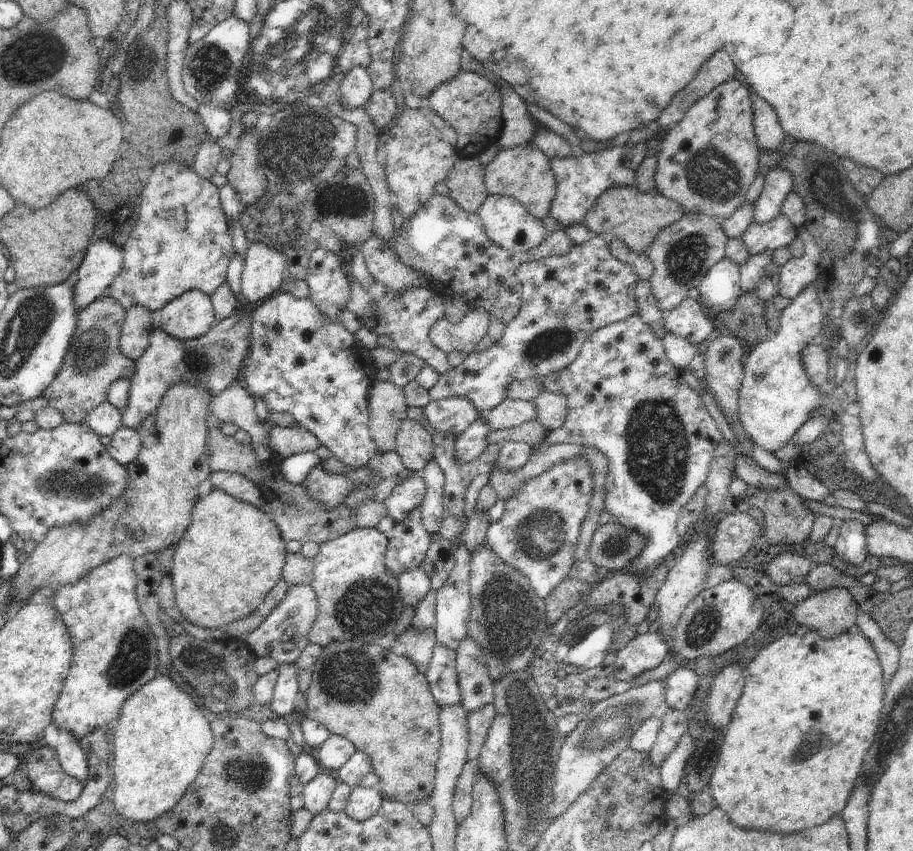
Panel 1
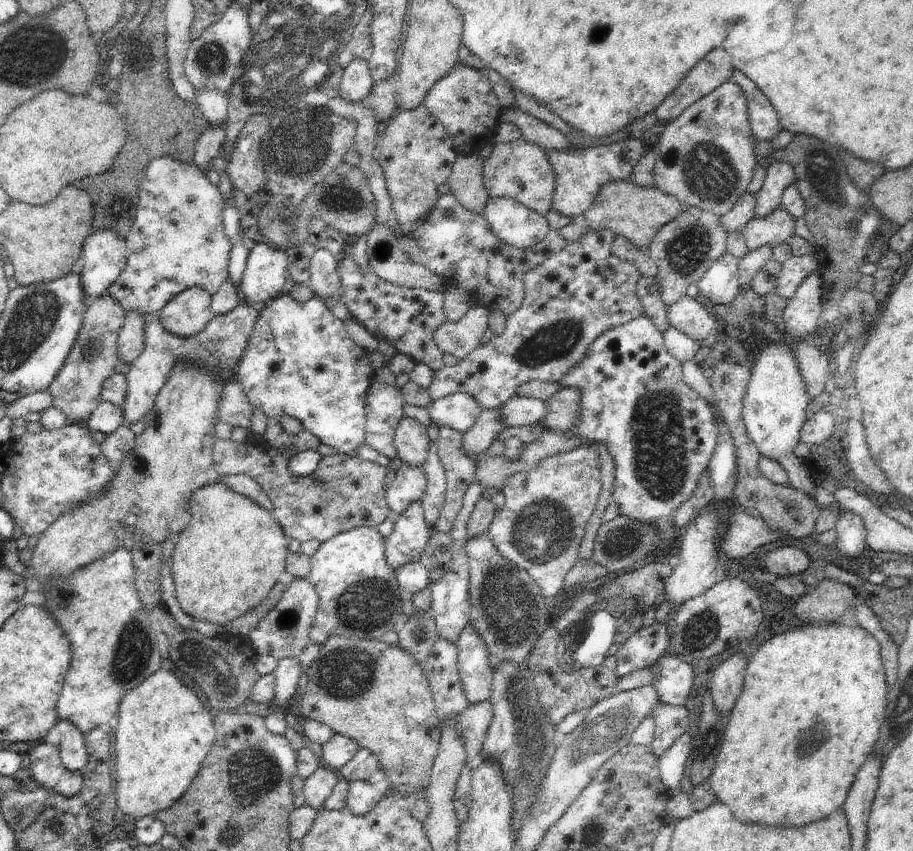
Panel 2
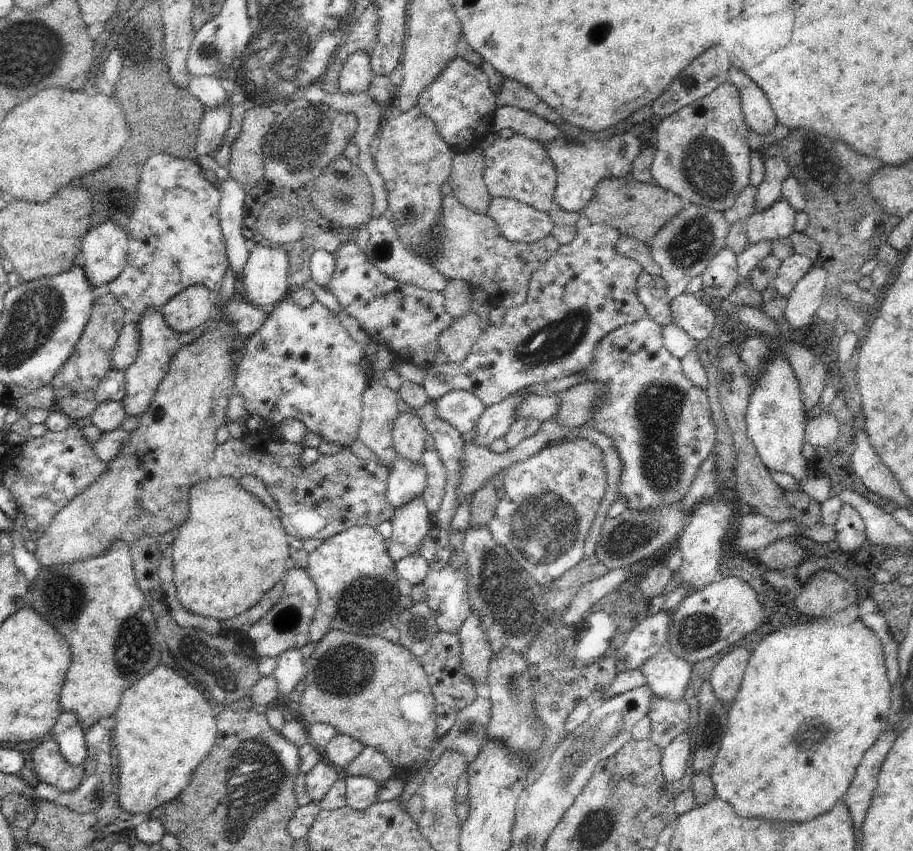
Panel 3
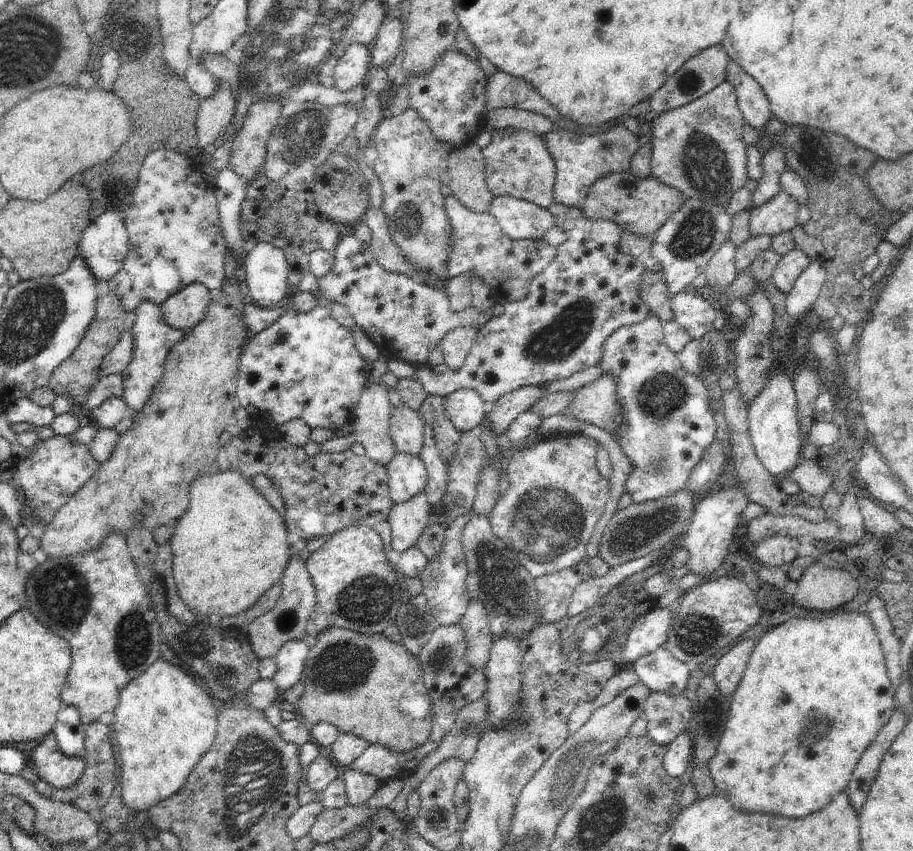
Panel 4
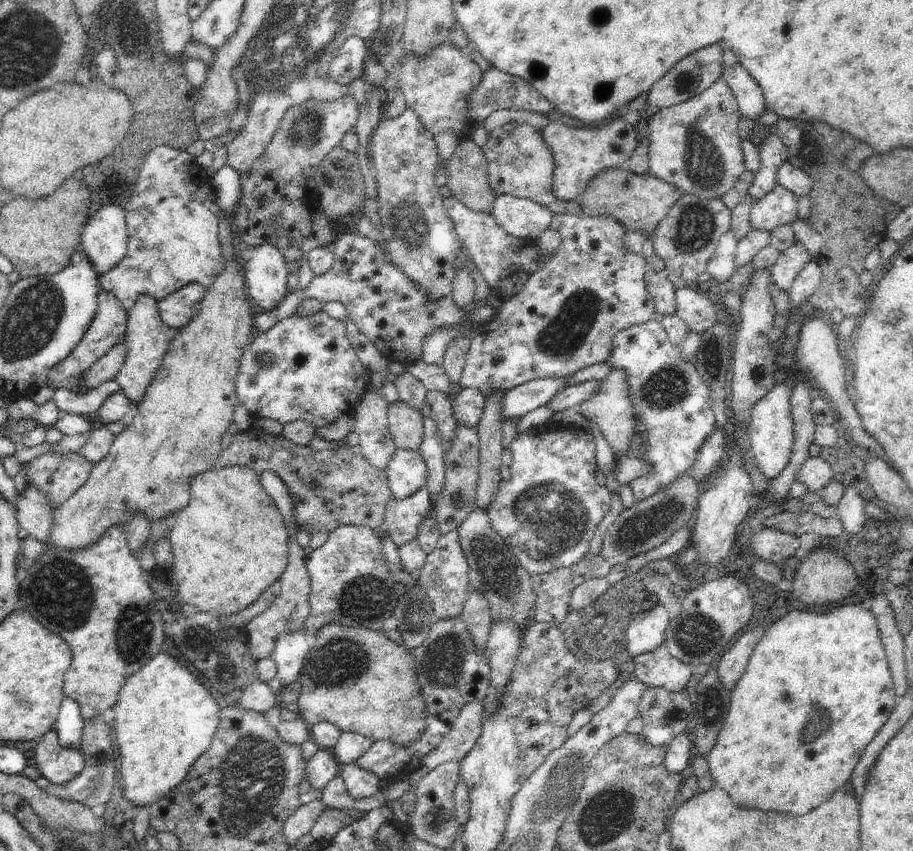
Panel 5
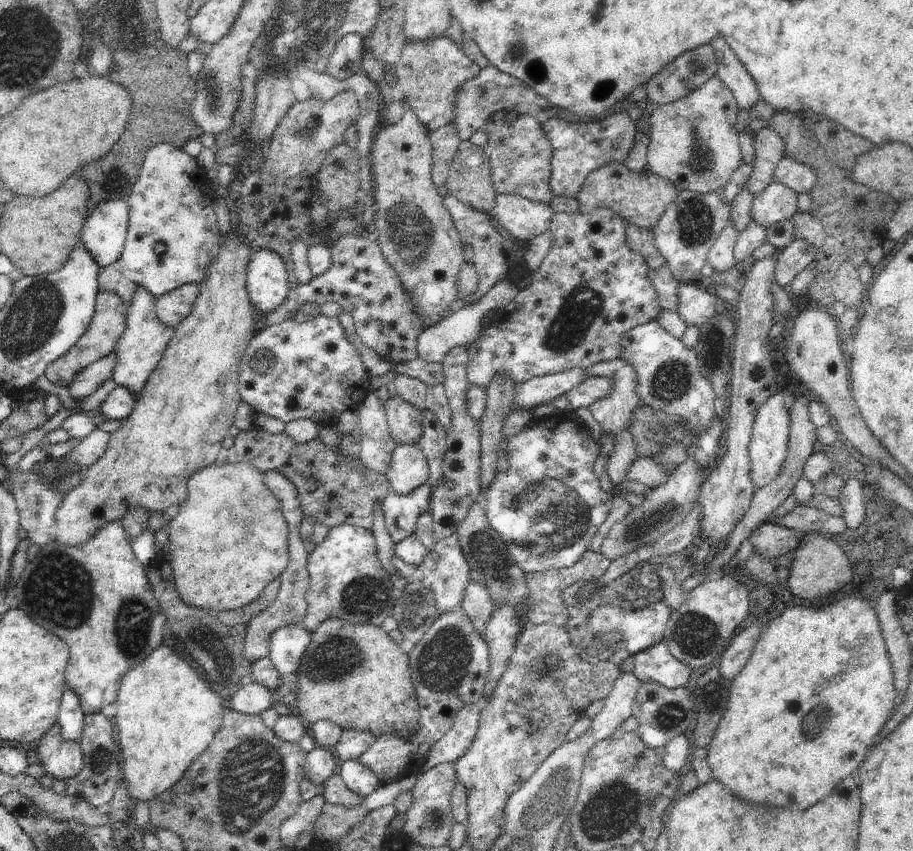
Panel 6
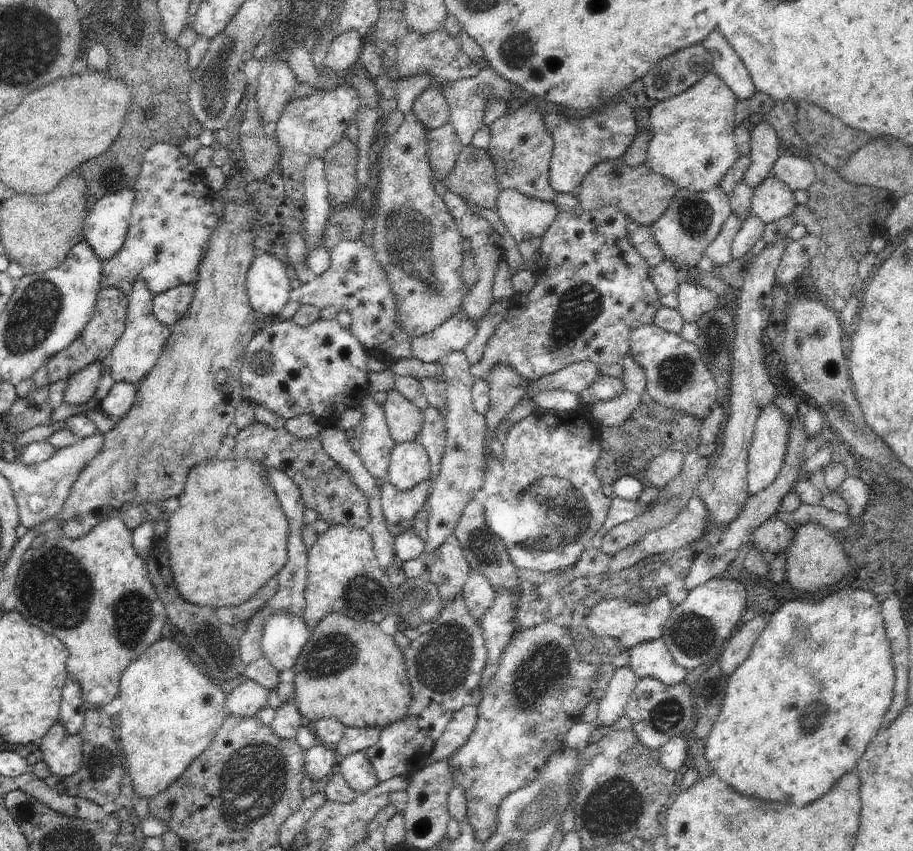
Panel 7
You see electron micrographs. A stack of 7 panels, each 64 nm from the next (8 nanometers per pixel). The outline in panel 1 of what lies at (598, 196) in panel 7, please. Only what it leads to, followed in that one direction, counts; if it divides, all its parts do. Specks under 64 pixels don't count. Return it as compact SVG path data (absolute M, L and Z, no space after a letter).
M635 186L610 188L603 192L588 210L584 224L591 229L592 234L611 234L621 240L636 254L647 253L652 242L662 230L672 226L684 216L682 206L674 200L662 196L656 188L650 192L640 192Z

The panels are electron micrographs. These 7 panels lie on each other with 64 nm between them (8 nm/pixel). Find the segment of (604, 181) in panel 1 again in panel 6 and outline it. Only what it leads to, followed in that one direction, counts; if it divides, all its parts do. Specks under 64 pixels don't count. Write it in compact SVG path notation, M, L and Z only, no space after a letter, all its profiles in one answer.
M626 112L604 115L600 119L587 123L567 122L559 117L552 117L543 124L543 131L553 150L550 186L555 197L575 198L584 181L594 170L610 164L624 163L630 150L634 148L636 126Z

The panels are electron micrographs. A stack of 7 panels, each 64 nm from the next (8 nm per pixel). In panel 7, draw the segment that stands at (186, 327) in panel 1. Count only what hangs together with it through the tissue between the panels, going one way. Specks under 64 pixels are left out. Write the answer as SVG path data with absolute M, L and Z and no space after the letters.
M184 283L157 294L153 300L153 313L158 322L173 327L190 308L196 294L195 283Z

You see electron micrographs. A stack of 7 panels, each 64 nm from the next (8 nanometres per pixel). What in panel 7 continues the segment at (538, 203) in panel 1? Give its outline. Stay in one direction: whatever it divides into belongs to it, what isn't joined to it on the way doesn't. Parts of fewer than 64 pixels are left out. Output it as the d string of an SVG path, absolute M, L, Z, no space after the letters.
M520 107L513 114L502 115L496 122L486 125L491 136L487 152L494 163L496 180L501 191L514 188L524 196L544 202L553 202L556 198L557 194L549 181L554 140L544 122L544 116L540 112L528 112Z

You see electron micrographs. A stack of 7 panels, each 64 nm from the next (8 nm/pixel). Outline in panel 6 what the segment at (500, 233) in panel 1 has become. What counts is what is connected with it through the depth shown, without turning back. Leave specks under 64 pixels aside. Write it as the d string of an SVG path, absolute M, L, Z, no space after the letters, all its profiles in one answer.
M504 193L495 198L493 212L498 223L520 243L529 242L549 230L555 215L549 204Z

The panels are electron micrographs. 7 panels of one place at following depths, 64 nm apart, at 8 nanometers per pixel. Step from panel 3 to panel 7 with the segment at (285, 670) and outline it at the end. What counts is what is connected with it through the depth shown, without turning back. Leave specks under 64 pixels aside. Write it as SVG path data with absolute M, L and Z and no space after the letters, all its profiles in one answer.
M272 614L264 624L263 656L278 672L294 668L311 631L301 616Z

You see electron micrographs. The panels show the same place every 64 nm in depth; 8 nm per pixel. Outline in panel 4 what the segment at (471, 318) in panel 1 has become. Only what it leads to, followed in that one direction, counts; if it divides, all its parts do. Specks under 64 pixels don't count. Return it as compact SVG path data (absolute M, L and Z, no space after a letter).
M474 325L458 326L442 338L440 344L442 344L444 363L448 368L460 370L476 340L479 329L479 326Z

